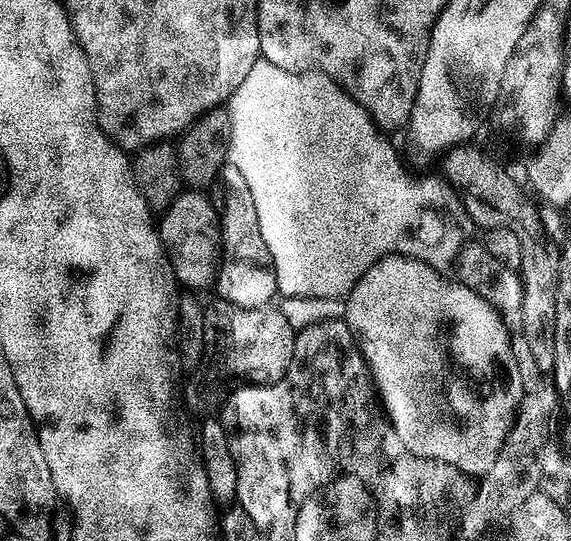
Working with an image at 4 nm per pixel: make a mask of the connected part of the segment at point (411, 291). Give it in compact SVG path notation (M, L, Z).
M383 257L381 261L374 263L374 267L366 270L358 279L356 286L349 291L344 301L344 320L348 322L350 331L356 337L356 344L360 346L360 352L364 354L364 360L372 371L372 379L376 382L384 412L388 414L398 439L402 439L402 443L406 443L406 447L410 447L414 455L450 463L450 467L458 467L458 471L468 474L469 477L482 479L488 474L490 467L494 467L509 440L509 433L524 398L525 381L519 374L515 362L512 350L513 334L508 334L508 329L504 326L505 318L500 310L495 309L486 299L482 299L482 295L478 295L470 287L461 285L459 280L444 276L448 275L441 270L431 269L429 265L413 257Z

